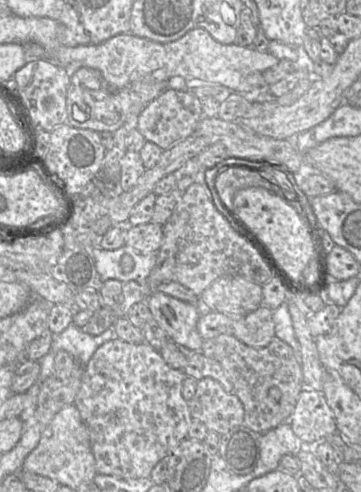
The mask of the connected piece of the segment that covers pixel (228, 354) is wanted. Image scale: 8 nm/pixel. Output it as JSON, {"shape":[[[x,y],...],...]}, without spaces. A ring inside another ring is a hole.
{"shape":[[[221,334],[221,335],[217,336],[216,338],[214,338],[212,340],[212,343],[213,343],[213,358],[215,360],[217,360],[219,362],[219,364],[222,366],[228,380],[233,385],[232,393],[239,398],[239,400],[242,402],[242,404],[244,406],[243,425],[246,426],[246,428],[248,428],[250,430],[253,430],[260,434],[263,434],[271,429],[276,428],[277,426],[279,426],[281,424],[288,423],[288,421],[296,407],[298,397],[299,397],[301,391],[305,388],[302,367],[301,367],[300,360],[299,360],[299,353],[296,354],[294,352],[294,350],[286,342],[282,341],[281,339],[279,339],[277,337],[274,337],[271,340],[271,342],[269,343],[269,345],[267,345],[266,347],[263,347],[263,348],[254,348],[254,347],[247,346],[246,344],[244,344],[240,340],[238,340],[236,337],[234,337],[233,335],[229,335],[229,334]],[[273,387],[277,388],[281,393],[281,398],[279,400],[273,399],[269,394],[269,390]]]}

